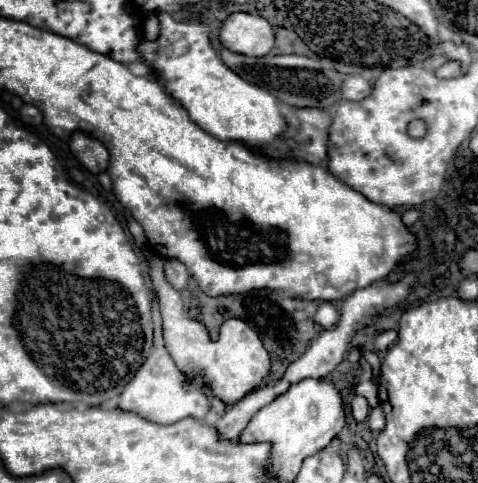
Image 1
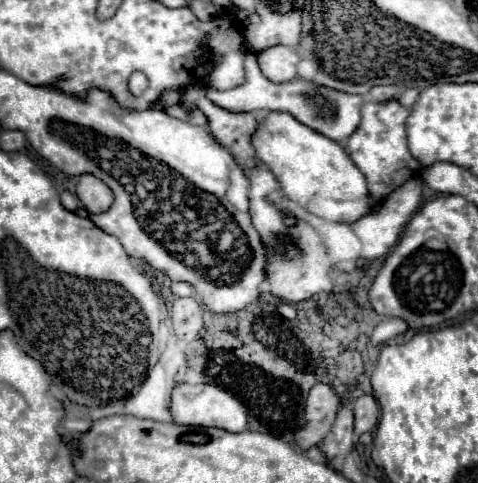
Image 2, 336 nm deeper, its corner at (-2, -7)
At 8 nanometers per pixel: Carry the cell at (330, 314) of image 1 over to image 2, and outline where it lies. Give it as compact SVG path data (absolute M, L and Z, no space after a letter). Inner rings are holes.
M320 383L320 387L312 387L308 403L304 407L304 419L308 419L308 427L304 427L300 435L296 435L296 443L300 449L306 451L324 439L336 419L338 403L340 399L332 387L324 383Z

